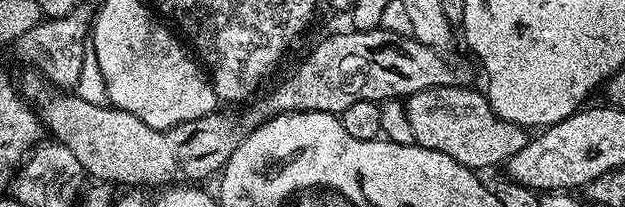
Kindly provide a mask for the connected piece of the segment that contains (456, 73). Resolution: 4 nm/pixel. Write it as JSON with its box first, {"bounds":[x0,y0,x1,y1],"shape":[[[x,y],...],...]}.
{"bounds":[17,28,472,188],"shape":[[[381,28],[378,30],[352,29],[350,33],[335,34],[332,38],[317,43],[312,48],[311,55],[272,94],[265,95],[257,102],[252,101],[246,107],[248,110],[240,118],[234,118],[231,114],[214,112],[201,116],[199,119],[179,123],[167,130],[158,130],[145,124],[144,120],[138,119],[132,112],[119,110],[115,105],[89,104],[89,100],[81,100],[74,92],[64,92],[48,82],[34,68],[27,68],[27,71],[17,78],[17,89],[23,101],[30,104],[35,113],[39,115],[39,121],[43,123],[46,133],[54,141],[69,148],[73,156],[77,156],[77,164],[81,164],[84,175],[101,182],[118,184],[120,187],[121,185],[155,185],[159,186],[155,188],[163,188],[168,184],[199,184],[202,183],[202,178],[207,178],[210,174],[218,175],[248,133],[258,128],[263,122],[277,117],[278,114],[329,112],[340,115],[345,108],[349,108],[349,104],[357,104],[357,100],[369,100],[382,104],[388,98],[402,99],[408,94],[416,94],[425,88],[466,86],[472,81],[470,79],[471,70],[465,63],[454,62],[453,59],[446,58],[446,53],[419,43],[415,37],[397,36]]]}

